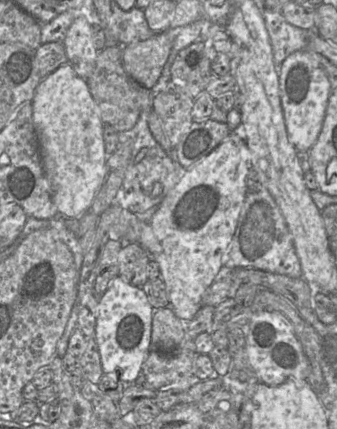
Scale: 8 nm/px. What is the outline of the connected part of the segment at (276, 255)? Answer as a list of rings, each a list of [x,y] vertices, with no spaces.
[[[265,188],[247,193],[233,238],[223,255],[223,267],[253,268],[292,278],[302,278],[300,261],[291,233],[280,208]]]

